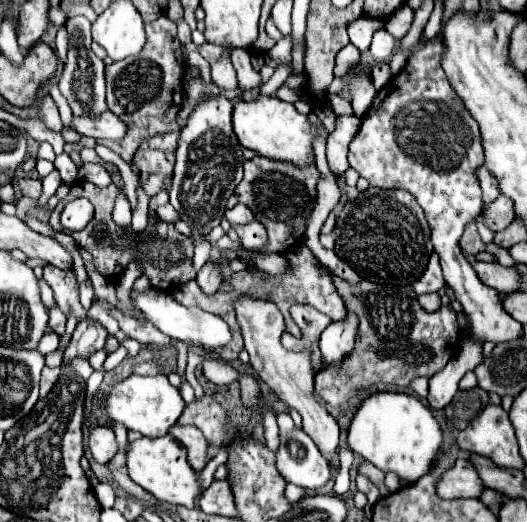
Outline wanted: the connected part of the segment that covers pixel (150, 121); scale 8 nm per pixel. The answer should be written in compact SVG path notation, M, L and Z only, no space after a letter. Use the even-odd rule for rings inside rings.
M161 16L159 20L155 20L155 24L147 24L145 30L147 44L137 56L113 62L105 68L109 110L127 120L129 132L123 142L99 140L99 144L111 148L125 162L131 162L135 150L143 140L181 130L181 126L177 124L177 112L183 104L183 52L175 36L177 26L167 16Z

